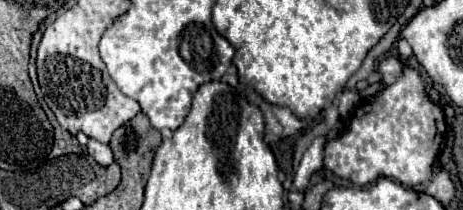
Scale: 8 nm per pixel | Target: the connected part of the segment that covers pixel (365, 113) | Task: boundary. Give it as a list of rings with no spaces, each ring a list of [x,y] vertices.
[[[399,37],[397,51],[403,63],[403,75],[391,87],[385,87],[375,101],[365,101],[353,113],[349,133],[331,139],[323,151],[323,169],[311,175],[309,185],[325,179],[325,171],[351,181],[353,185],[369,185],[381,177],[395,179],[405,187],[417,187],[433,177],[433,165],[445,137],[443,111],[429,99],[421,73],[407,65],[413,57],[409,43]]]

